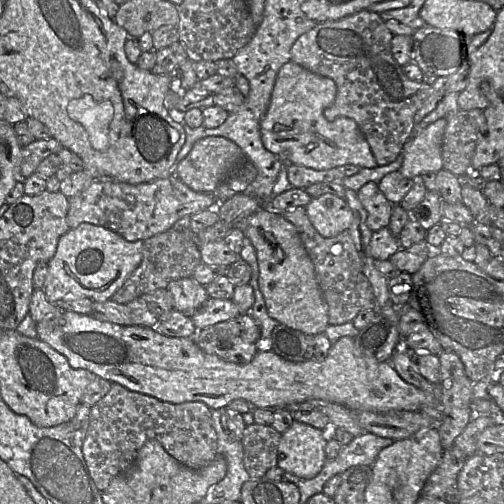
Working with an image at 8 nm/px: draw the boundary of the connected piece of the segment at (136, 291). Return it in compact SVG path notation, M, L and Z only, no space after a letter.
M170 228L144 240L140 264L113 294L111 300L127 304L143 294L166 288L172 280L191 277L194 268L200 263L199 247L193 241L192 234L179 228Z

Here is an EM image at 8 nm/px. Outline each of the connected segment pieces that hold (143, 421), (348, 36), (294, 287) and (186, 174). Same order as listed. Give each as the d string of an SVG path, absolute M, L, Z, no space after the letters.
M112 383L109 392L91 406L89 426L82 445L82 454L96 488L104 491L114 477L128 471L141 447L149 440L158 441L168 454L188 468L206 466L217 455L217 434L211 413L203 402L164 402Z
M363 9L355 14L338 20L327 20L318 23L311 30L299 36L291 47L291 60L318 75L331 78L337 85L334 103L324 110L327 120L339 116L353 119L367 142L380 166L397 159L404 145L410 139L415 125L414 116L423 106L431 93L431 85L408 78L391 53L393 33L387 28L380 14Z
M263 205L241 219L236 226L242 230L256 251L258 286L269 316L280 324L308 335L324 332L329 325L328 305L296 227L281 214L268 211Z
M207 136L197 140L178 164L175 160L175 175L194 191L213 193L243 157L245 154L233 141Z

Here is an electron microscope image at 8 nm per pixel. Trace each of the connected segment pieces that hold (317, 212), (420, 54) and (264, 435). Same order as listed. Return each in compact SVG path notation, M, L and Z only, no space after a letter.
M330 193L311 198L305 210L314 229L325 238L348 230L353 221L353 213L345 199Z
M424 24L411 35L411 62L417 64L423 73L447 76L467 57L471 39L471 35L462 31Z
M253 423L246 426L243 437L243 453L244 453L244 468L250 476L250 480L261 479L265 477L266 473L277 467L278 460L278 446L280 443L281 434L277 432L272 426L263 426Z

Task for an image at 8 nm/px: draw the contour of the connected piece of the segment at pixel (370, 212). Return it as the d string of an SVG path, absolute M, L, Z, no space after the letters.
M367 182L358 191L357 196L367 211L367 225L372 231L388 227L394 204L392 204L377 183Z

